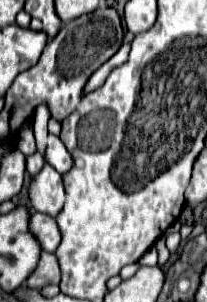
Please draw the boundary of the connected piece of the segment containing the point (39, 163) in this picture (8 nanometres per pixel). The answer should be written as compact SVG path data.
M37 150L35 154L31 154L31 156L27 156L25 162L27 162L27 172L29 172L31 176L35 176L35 172L39 172L39 168L43 168L43 164L45 164L43 156L39 154L39 150Z

